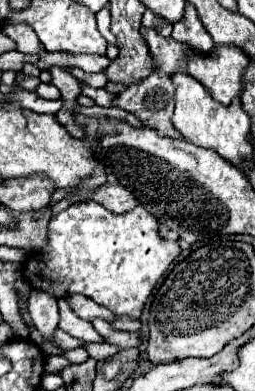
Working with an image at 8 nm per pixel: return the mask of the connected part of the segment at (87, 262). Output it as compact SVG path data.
M83 201L71 205L67 211L61 211L59 215L53 215L49 219L47 251L43 251L43 255L39 257L37 255L31 257L31 261L25 261L23 277L29 281L33 289L45 291L51 297L81 293L93 299L95 303L107 307L115 315L129 315L139 319L153 287L181 253L177 241L167 241L159 235L159 221L155 221L153 217L155 215L151 215L141 205L127 215L115 215L107 211L103 205L97 205L95 201Z

